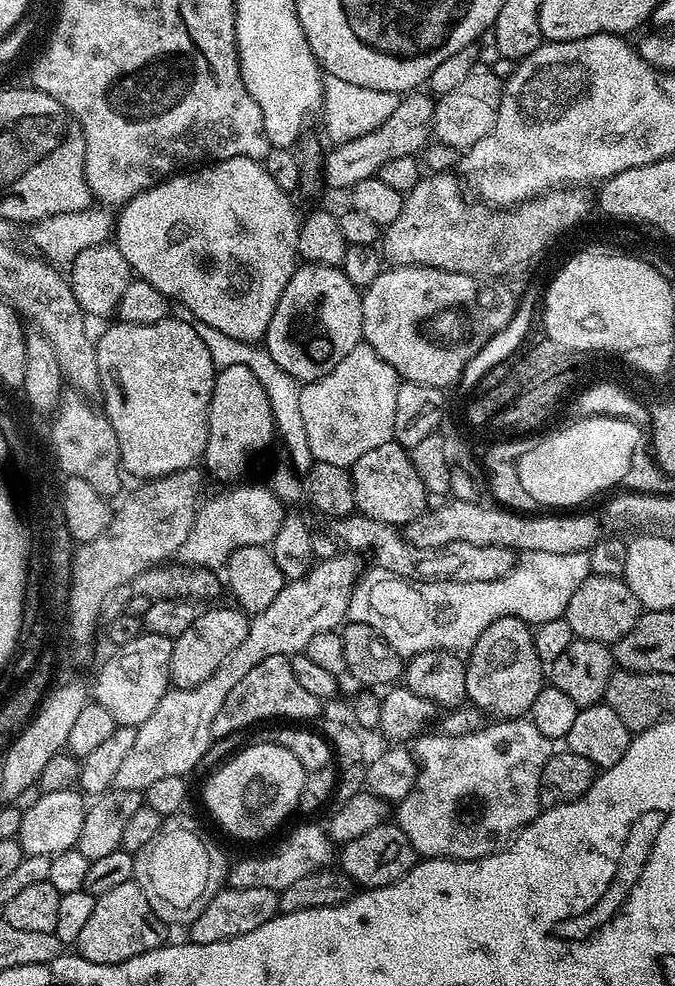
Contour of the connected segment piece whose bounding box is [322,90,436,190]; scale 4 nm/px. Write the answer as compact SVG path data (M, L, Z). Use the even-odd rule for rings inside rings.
M413 90L398 102L394 114L382 122L378 130L364 134L362 138L354 138L345 144L336 144L325 153L322 173L325 185L332 188L350 190L360 181L377 175L382 165L391 159L416 156L433 139L436 100L427 91Z

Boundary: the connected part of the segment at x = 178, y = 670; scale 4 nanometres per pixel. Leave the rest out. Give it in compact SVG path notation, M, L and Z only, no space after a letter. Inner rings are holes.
M239 607L212 608L201 611L194 626L186 630L181 636L172 640L172 657L170 658L170 674L168 675L172 688L193 688L202 686L222 662L226 662L246 642L249 617Z

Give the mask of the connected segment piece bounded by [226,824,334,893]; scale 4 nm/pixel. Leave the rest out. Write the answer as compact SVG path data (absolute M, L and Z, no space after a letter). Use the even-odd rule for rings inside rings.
M300 824L288 836L288 841L277 852L269 856L248 856L226 872L226 884L229 888L245 888L246 886L262 886L266 890L281 892L297 878L306 878L306 874L314 874L327 869L334 860L334 844L327 831L316 824Z

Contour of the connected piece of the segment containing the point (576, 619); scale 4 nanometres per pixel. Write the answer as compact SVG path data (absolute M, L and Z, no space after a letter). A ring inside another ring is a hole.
M591 575L584 579L578 590L574 590L562 618L570 626L575 639L611 646L634 630L641 615L638 598L634 598L630 586L623 579Z

